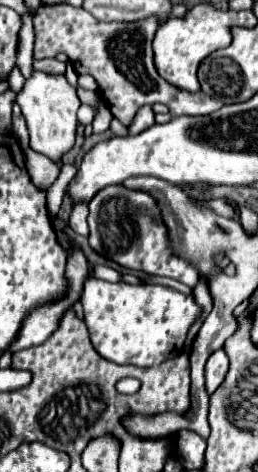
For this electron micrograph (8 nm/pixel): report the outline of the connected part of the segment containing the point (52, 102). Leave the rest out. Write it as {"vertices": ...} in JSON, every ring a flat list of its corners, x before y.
{"vertices":[[36,70,32,78,26,80,22,92,16,96,16,102,20,104,22,114,28,122,30,148,48,156,52,162,60,162,62,156,74,148,76,140,76,112,80,106,76,90,66,82,64,76,52,76]]}

